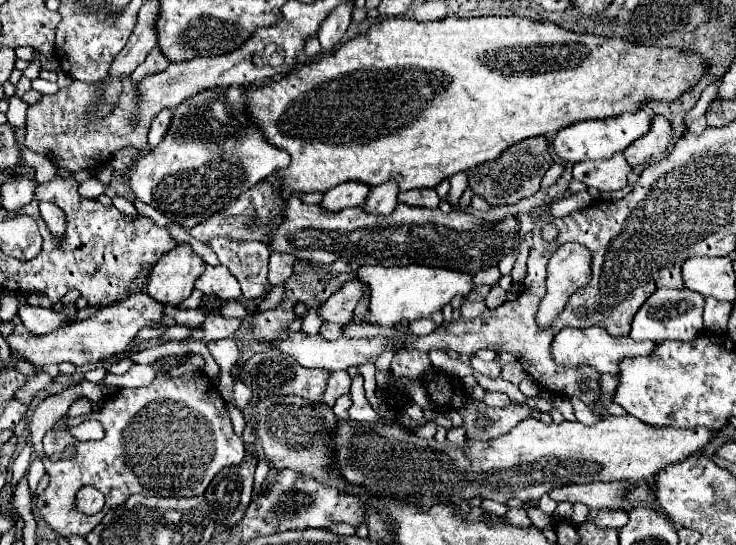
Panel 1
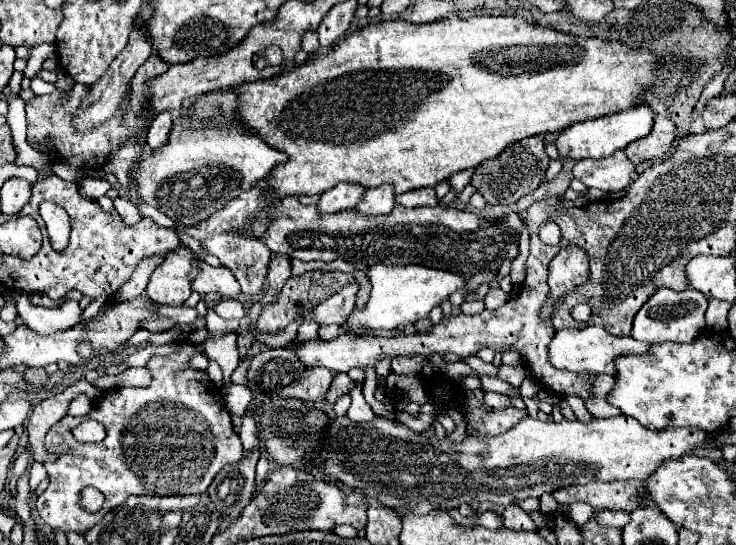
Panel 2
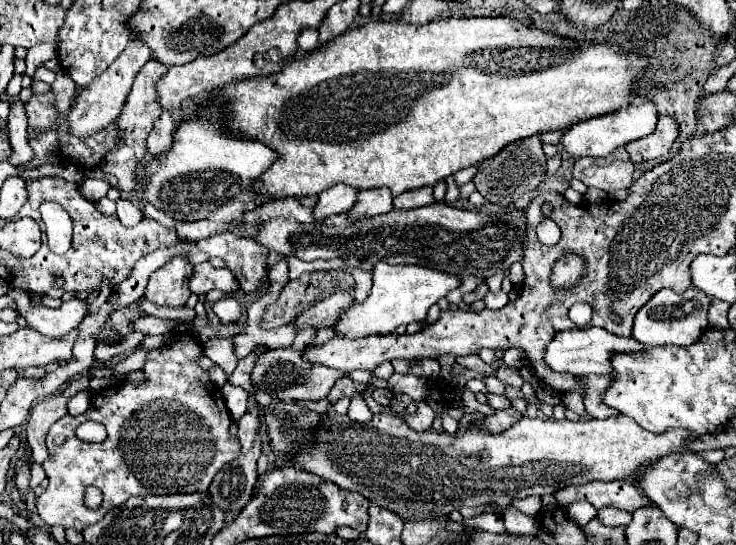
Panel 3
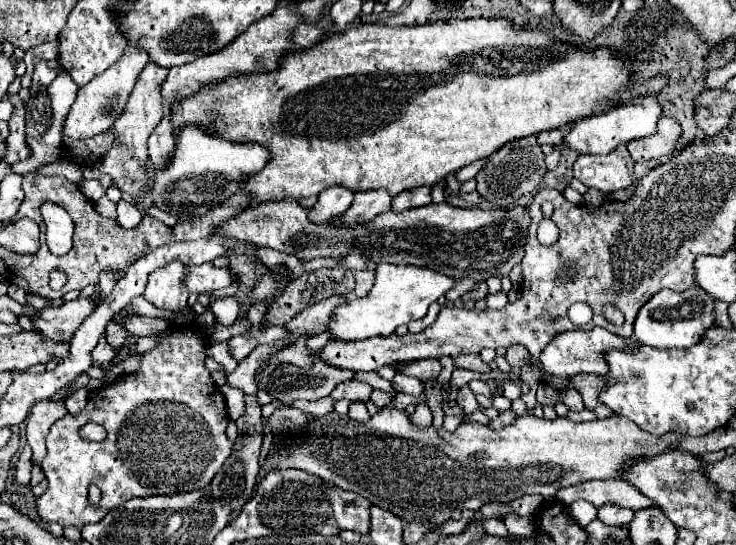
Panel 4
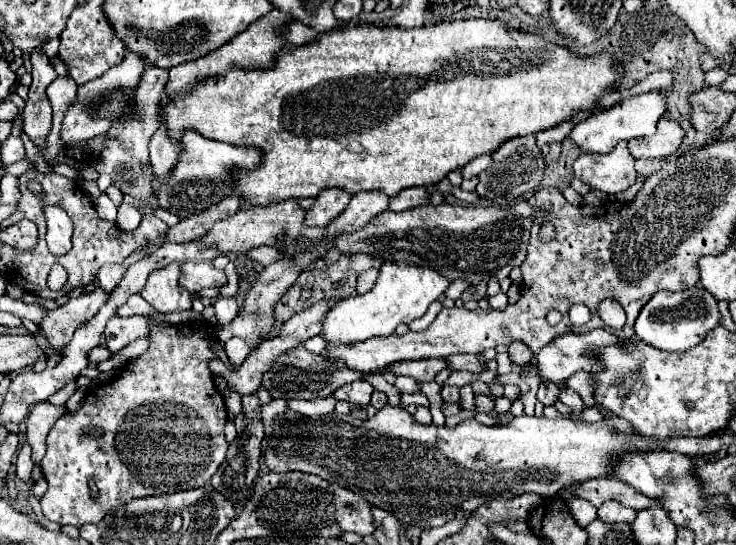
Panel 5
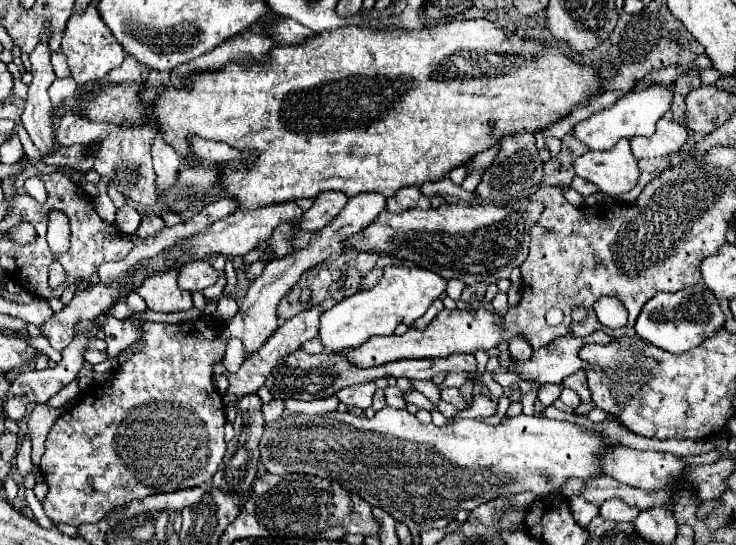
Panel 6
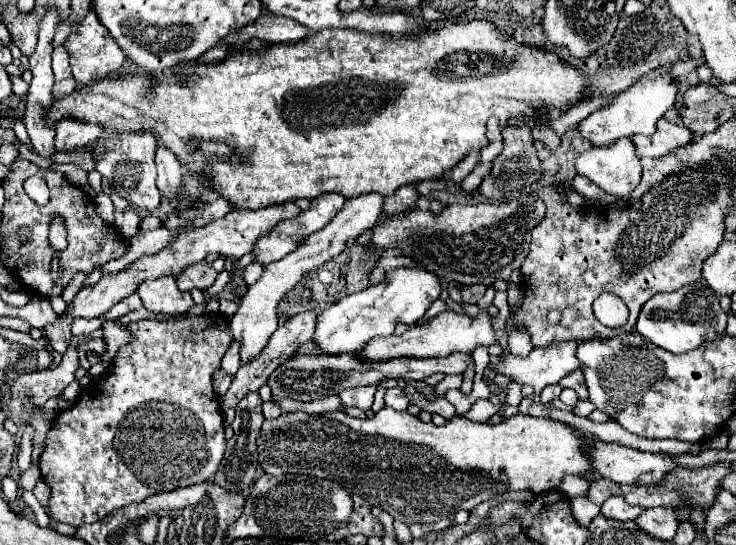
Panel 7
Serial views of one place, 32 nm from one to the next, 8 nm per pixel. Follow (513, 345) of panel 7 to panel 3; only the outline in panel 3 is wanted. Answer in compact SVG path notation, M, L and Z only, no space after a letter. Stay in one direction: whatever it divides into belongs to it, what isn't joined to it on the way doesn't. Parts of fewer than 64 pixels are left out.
M508 348L506 352L504 352L504 362L510 366L510 368L522 368L524 364L526 364L526 354L522 352L522 350L518 350L518 348Z

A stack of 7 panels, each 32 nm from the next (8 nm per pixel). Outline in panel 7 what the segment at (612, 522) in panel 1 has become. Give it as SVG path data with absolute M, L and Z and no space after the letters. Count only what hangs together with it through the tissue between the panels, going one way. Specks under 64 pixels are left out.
M610 496L604 504L602 504L602 514L608 516L608 518L614 518L614 520L636 520L640 514L642 514L644 508L640 506L632 506L628 504L622 496Z

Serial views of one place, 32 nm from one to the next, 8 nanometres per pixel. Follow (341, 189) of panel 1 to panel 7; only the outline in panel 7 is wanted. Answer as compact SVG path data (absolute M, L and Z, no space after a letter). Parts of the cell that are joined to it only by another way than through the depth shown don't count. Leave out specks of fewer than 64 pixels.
M326 194L326 196L318 196L312 200L312 206L306 210L306 212L300 212L294 220L284 220L284 222L278 222L272 232L268 232L266 236L260 236L252 248L252 254L254 254L254 262L262 264L262 266L268 266L270 262L276 262L276 260L282 260L286 254L290 254L298 244L300 240L308 238L310 234L318 232L320 228L324 228L338 212L340 208L344 206L344 196L340 194Z

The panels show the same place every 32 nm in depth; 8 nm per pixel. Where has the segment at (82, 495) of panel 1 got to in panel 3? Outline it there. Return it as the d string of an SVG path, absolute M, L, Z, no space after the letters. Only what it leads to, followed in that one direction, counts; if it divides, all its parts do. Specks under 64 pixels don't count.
M96 486L86 488L86 506L88 508L98 508L102 504L102 492Z

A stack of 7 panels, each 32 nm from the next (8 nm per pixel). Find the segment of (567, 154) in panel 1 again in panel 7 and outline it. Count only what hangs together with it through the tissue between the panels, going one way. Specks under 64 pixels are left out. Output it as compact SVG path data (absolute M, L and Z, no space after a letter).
M672 64L660 66L644 74L636 84L628 90L616 94L604 108L592 112L586 120L578 124L580 134L592 142L592 146L608 146L620 136L634 136L634 134L652 134L656 130L656 122L674 106L678 94L678 82L670 76Z

